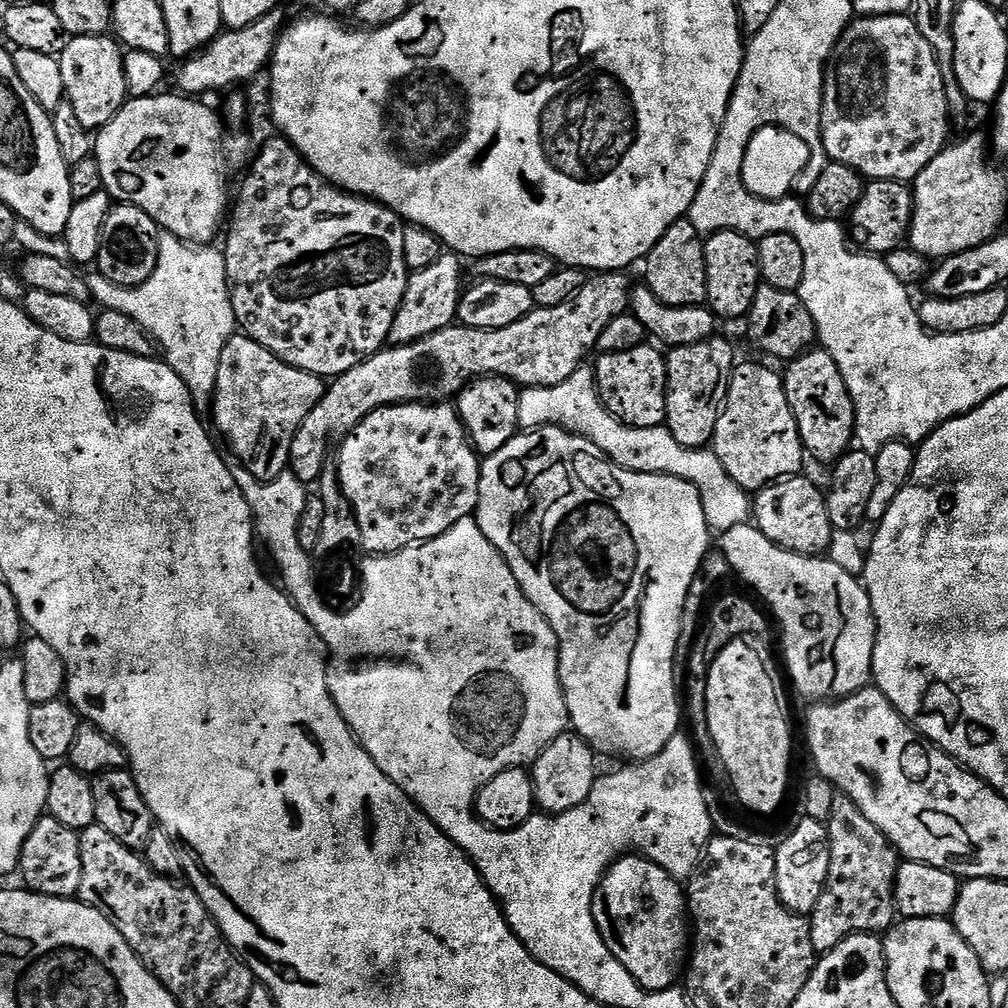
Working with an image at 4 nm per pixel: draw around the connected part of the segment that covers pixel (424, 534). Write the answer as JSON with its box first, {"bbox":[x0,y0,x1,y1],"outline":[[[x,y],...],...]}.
{"bbox":[340,402,481,556],"outline":[[[448,402],[387,404],[343,437],[340,448],[340,485],[358,518],[360,544],[365,553],[385,556],[446,534],[454,522],[472,516],[478,502],[481,457],[468,438],[460,413]]]}

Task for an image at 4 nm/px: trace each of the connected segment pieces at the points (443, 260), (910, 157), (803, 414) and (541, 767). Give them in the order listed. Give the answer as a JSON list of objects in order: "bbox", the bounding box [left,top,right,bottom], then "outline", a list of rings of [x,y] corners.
[{"bbox":[388,254,465,345],"outline":[[[445,254],[438,258],[438,262],[426,266],[426,270],[418,270],[409,275],[402,306],[398,306],[394,326],[388,335],[389,345],[409,344],[443,328],[453,327],[457,319],[456,311],[460,305],[462,285],[465,283],[460,263],[462,260],[459,255]]]},{"bbox":[820,14,949,182],"outline":[[[908,14],[853,19],[824,70],[820,133],[825,157],[831,163],[850,166],[868,180],[912,182],[949,143],[948,120],[944,69],[930,50],[930,42],[922,38],[915,19]]]},{"bbox":[783,350,856,465],"outline":[[[809,350],[787,361],[783,369],[786,402],[794,414],[804,451],[820,464],[835,465],[836,461],[853,447],[856,434],[856,415],[850,390],[838,370],[838,362],[823,350]]]},{"bbox":[530,730,598,816],"outline":[[[569,730],[554,738],[530,768],[537,809],[549,816],[560,816],[574,806],[582,806],[598,779],[596,759],[597,753],[575,731]]]}]

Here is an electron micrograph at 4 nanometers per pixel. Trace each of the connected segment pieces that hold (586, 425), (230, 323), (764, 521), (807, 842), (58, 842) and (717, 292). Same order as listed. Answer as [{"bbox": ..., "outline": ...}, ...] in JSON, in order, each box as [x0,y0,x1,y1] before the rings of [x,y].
[{"bbox":[518,366,749,534],"outline":[[[582,366],[574,370],[574,374],[570,374],[566,382],[558,382],[558,386],[524,388],[518,402],[518,418],[520,428],[524,430],[551,426],[585,436],[620,468],[631,472],[673,476],[690,482],[698,490],[700,500],[706,504],[709,525],[714,526],[717,533],[723,534],[734,526],[749,523],[749,493],[740,489],[738,482],[726,474],[726,466],[722,466],[715,452],[708,448],[682,446],[682,442],[674,439],[674,434],[670,434],[667,426],[632,428],[629,424],[623,424],[600,401],[600,393],[596,391],[596,373],[591,367]]]},{"bbox":[88,234,238,414],"outline":[[[171,234],[161,235],[158,246],[158,262],[154,266],[154,274],[146,278],[137,288],[118,286],[116,282],[110,282],[103,278],[89,279],[88,289],[93,301],[101,309],[113,308],[138,322],[144,331],[152,337],[164,353],[164,363],[171,366],[174,374],[186,382],[186,386],[192,395],[192,402],[196,406],[197,413],[204,414],[211,409],[212,395],[216,393],[218,382],[218,362],[222,358],[222,350],[231,336],[237,335],[238,325],[234,306],[232,305],[232,294],[228,283],[228,271],[224,261],[223,251],[215,246],[197,246],[180,240]]]},{"bbox":[750,474,834,557],"outline":[[[804,474],[789,476],[761,488],[755,493],[750,512],[754,517],[755,528],[766,534],[770,542],[788,552],[799,556],[823,557],[832,545],[834,529],[830,522],[830,514],[826,511],[826,495],[821,485],[819,488],[814,481],[807,480]]]},{"bbox":[775,817,830,915],"outline":[[[803,817],[796,830],[777,847],[775,862],[775,888],[779,900],[791,912],[811,915],[822,890],[828,882],[830,844],[827,825],[823,821]]]},{"bbox":[18,816,82,897],"outline":[[[41,816],[22,846],[18,872],[24,875],[23,887],[27,891],[36,892],[39,896],[75,897],[82,882],[80,833],[70,830],[70,826],[62,826],[62,822],[53,816]]]},{"bbox":[704,232,761,320],"outline":[[[714,232],[704,241],[706,254],[706,282],[708,283],[707,307],[711,308],[717,317],[725,316],[728,320],[747,317],[756,297],[756,289],[761,287],[760,267],[756,257],[756,244],[740,232]]]}]

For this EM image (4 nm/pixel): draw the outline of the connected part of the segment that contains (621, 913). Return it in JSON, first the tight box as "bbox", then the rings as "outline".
{"bbox":[592,854,690,992],"outline":[[[631,854],[617,860],[596,888],[592,899],[592,917],[610,954],[614,954],[614,958],[618,958],[618,962],[630,970],[645,992],[661,992],[673,987],[679,976],[681,979],[690,956],[690,913],[681,881],[662,870],[662,866],[653,860],[645,860],[643,856]]]}

